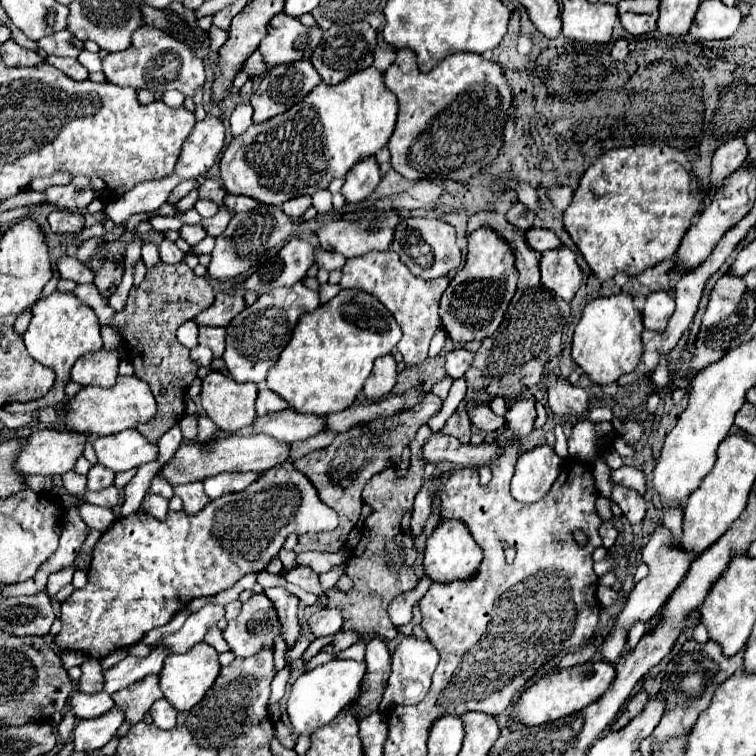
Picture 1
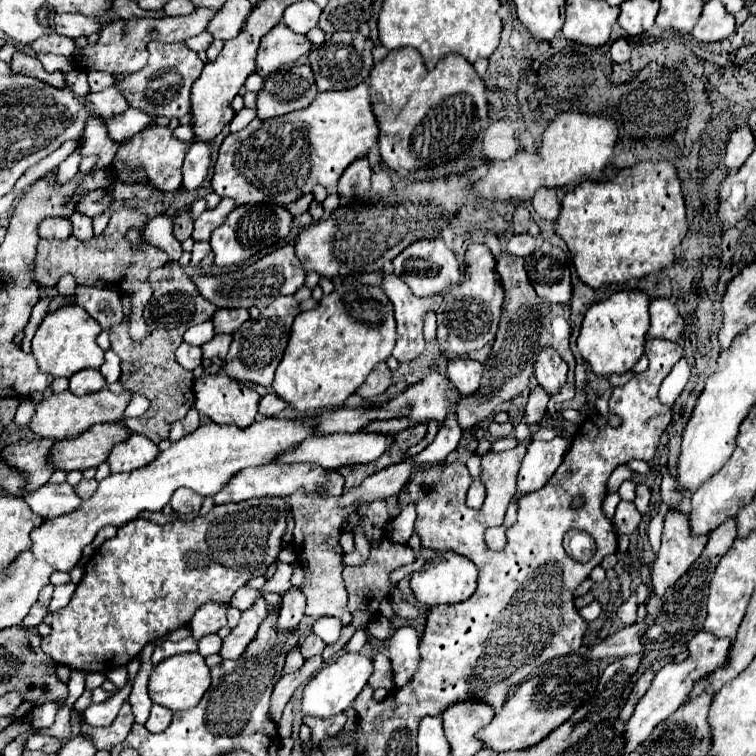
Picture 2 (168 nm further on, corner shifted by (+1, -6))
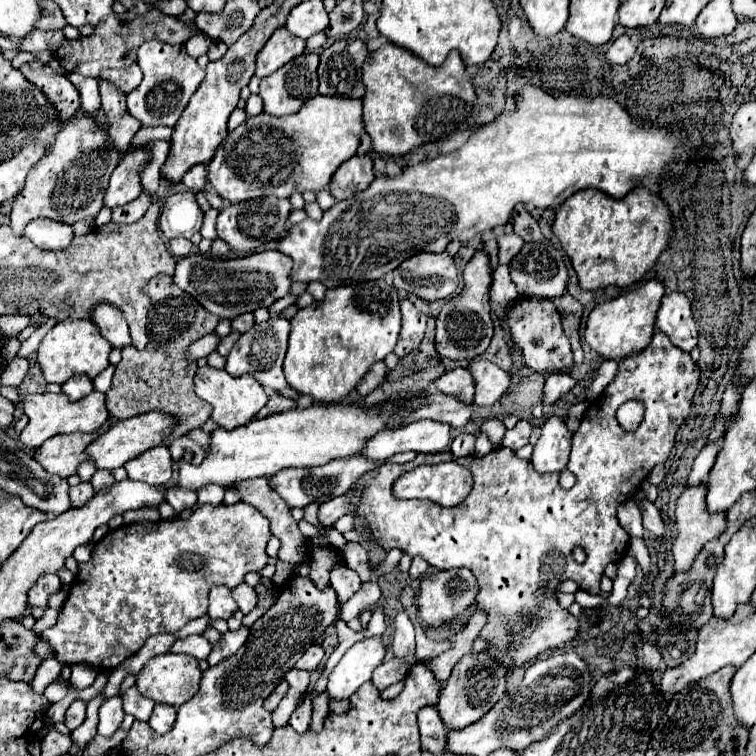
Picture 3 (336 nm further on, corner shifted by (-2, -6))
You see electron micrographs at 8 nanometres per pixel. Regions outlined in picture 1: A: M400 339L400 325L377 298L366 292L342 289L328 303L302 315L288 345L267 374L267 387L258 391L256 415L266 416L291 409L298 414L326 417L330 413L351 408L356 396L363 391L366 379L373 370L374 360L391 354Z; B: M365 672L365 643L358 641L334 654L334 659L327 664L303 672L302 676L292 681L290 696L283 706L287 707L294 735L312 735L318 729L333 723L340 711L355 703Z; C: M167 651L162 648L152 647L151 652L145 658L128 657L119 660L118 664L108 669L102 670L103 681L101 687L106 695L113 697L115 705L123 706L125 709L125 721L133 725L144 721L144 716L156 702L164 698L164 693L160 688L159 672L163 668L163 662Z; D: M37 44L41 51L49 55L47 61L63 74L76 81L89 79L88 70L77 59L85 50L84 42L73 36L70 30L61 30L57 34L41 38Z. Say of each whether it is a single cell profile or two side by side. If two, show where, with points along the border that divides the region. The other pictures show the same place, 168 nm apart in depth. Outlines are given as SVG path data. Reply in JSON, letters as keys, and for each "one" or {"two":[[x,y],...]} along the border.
{"A":{"two":[[266,387],[279,395],[289,408]]},"B":{"two":[[334,659],[351,658],[364,661]]},"C":{"two":[[158,675],[149,673],[111,695]]},"D":{"two":[[49,55],[63,57],[76,58]]}}

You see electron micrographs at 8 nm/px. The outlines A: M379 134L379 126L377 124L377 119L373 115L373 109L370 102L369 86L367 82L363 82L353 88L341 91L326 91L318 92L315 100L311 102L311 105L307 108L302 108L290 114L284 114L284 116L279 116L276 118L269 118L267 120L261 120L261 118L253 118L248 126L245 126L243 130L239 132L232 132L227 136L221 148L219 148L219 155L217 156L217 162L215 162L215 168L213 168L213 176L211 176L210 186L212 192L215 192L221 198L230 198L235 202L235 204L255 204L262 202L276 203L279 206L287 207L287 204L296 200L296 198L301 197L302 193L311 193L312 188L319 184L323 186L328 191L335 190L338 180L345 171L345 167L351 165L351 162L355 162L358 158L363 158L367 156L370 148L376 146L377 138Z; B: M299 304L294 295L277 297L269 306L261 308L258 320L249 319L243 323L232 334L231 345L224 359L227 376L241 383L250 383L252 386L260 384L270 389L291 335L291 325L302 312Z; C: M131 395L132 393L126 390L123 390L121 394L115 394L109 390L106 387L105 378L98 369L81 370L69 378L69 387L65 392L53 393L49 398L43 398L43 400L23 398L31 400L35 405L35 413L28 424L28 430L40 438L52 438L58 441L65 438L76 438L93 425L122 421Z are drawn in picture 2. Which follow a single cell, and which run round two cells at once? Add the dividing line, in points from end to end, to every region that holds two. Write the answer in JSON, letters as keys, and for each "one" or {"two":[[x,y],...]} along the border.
{"A":"one","B":"one","C":{"two":[[106,387],[82,395],[68,391]]}}

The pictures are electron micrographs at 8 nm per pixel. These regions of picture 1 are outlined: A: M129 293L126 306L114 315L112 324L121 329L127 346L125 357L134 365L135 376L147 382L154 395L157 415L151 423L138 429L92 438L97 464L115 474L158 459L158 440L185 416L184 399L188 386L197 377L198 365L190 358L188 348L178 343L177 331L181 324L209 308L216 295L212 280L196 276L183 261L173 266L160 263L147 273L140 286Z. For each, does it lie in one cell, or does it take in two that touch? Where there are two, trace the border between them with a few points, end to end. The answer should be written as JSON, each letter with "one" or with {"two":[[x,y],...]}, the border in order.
{"A":{"two":[[137,431],[151,443],[156,444]]}}

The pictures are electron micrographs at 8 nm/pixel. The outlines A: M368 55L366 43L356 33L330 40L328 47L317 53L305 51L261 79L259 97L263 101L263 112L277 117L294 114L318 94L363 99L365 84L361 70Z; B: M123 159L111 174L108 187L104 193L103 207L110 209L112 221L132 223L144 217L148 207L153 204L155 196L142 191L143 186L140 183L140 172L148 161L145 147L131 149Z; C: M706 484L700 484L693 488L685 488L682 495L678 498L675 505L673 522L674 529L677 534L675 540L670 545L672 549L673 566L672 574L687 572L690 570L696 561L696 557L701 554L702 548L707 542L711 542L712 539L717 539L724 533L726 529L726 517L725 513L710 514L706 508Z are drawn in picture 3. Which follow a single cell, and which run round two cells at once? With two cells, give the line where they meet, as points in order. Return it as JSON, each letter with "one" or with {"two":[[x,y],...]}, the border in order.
{"A":{"two":[[318,52],[316,75],[318,78],[317,91],[319,93]]},"B":{"two":[[143,191],[134,199],[118,205],[111,211]]},"C":"one"}

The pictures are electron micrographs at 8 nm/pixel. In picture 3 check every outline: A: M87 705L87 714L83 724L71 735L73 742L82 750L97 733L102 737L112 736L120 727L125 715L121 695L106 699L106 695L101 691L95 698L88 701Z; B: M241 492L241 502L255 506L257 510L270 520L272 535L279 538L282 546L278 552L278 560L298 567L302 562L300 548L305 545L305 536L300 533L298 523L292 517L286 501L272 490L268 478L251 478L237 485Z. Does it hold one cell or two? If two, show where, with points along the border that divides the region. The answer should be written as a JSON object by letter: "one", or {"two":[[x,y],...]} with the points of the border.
{"A":{"two":[[105,698],[98,707],[97,732]]},"B":"one"}

